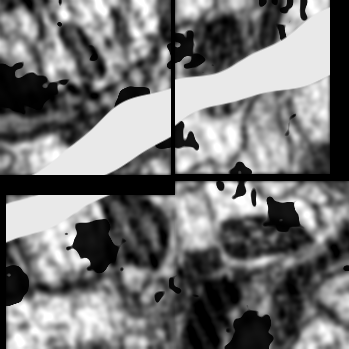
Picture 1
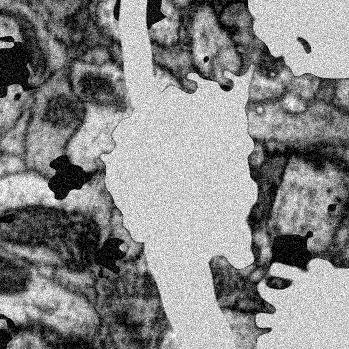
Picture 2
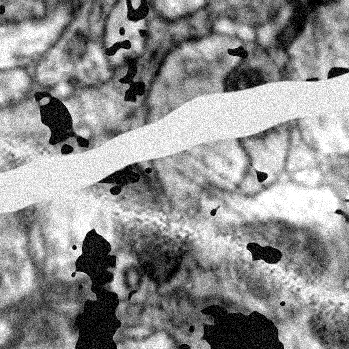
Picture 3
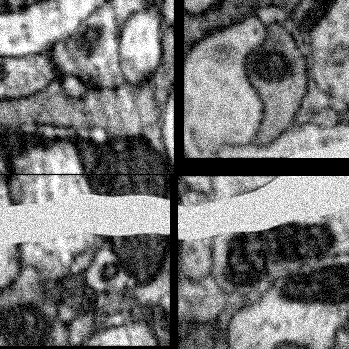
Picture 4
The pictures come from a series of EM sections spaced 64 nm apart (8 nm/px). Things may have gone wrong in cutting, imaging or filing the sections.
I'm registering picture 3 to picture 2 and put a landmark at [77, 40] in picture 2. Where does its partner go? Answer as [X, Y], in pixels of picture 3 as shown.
[244, 15]

